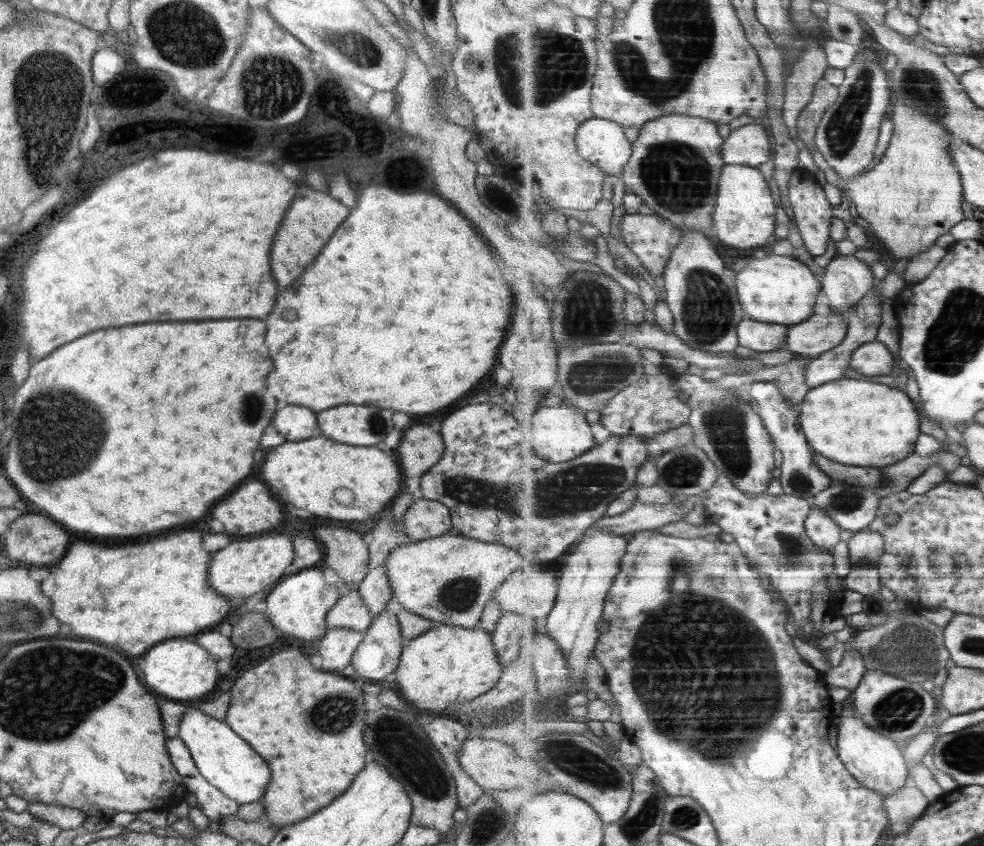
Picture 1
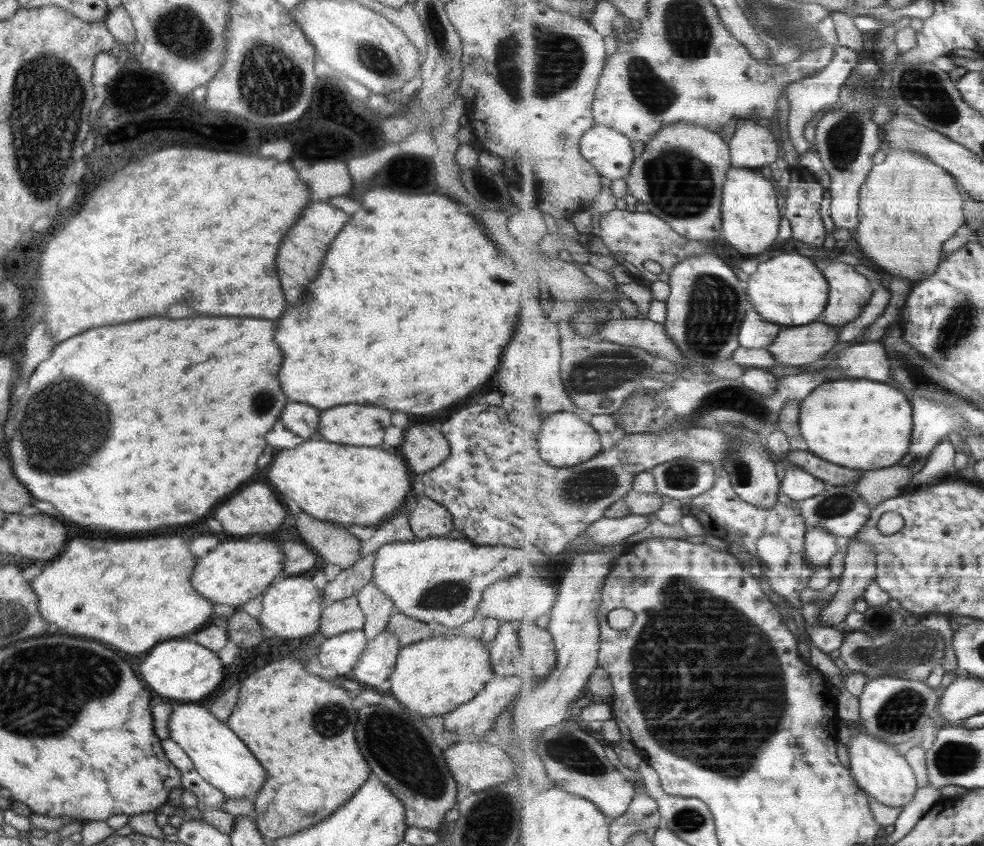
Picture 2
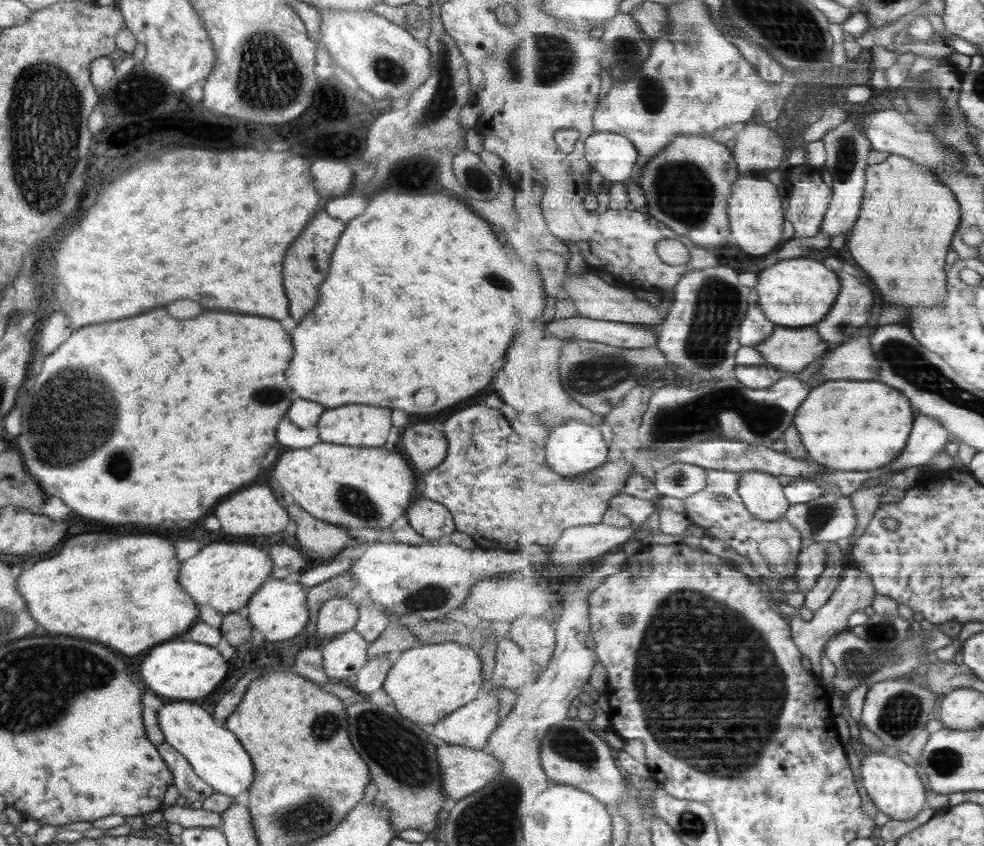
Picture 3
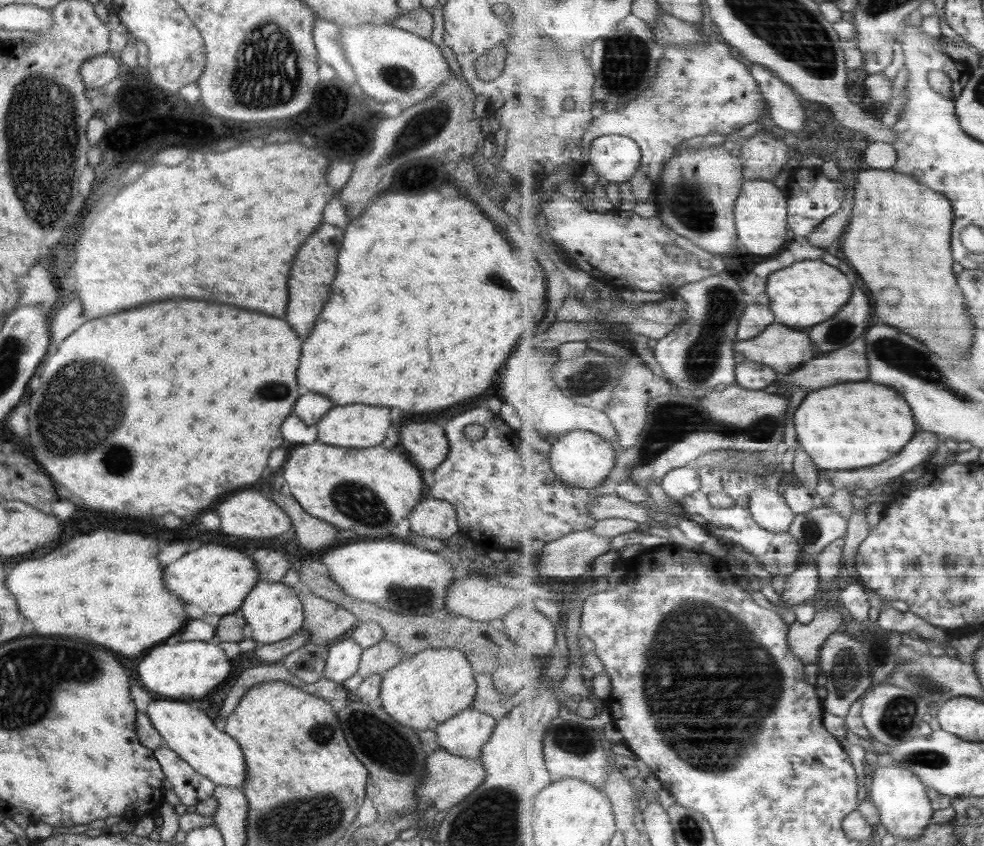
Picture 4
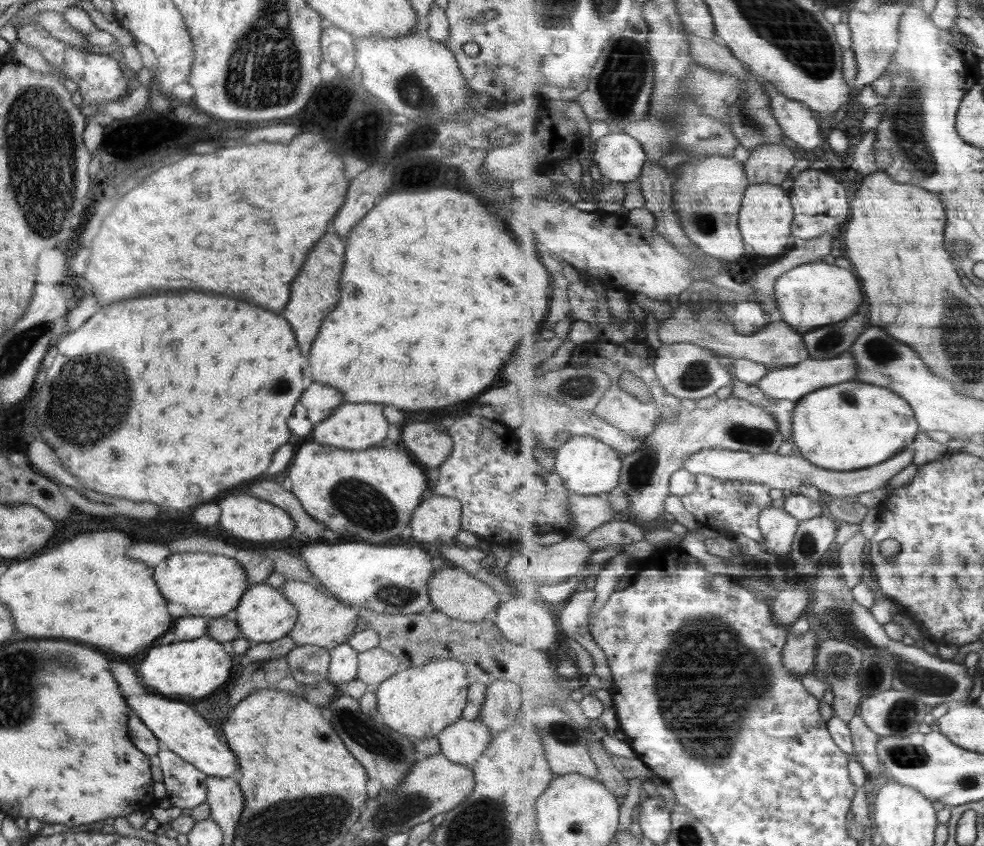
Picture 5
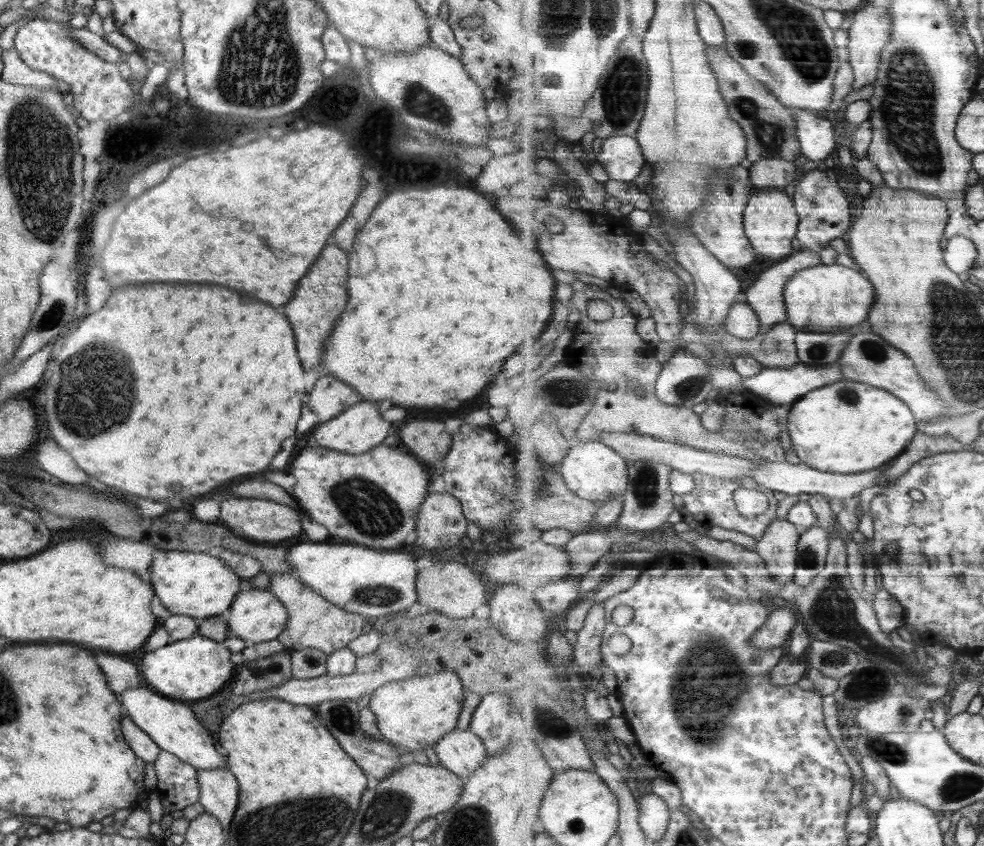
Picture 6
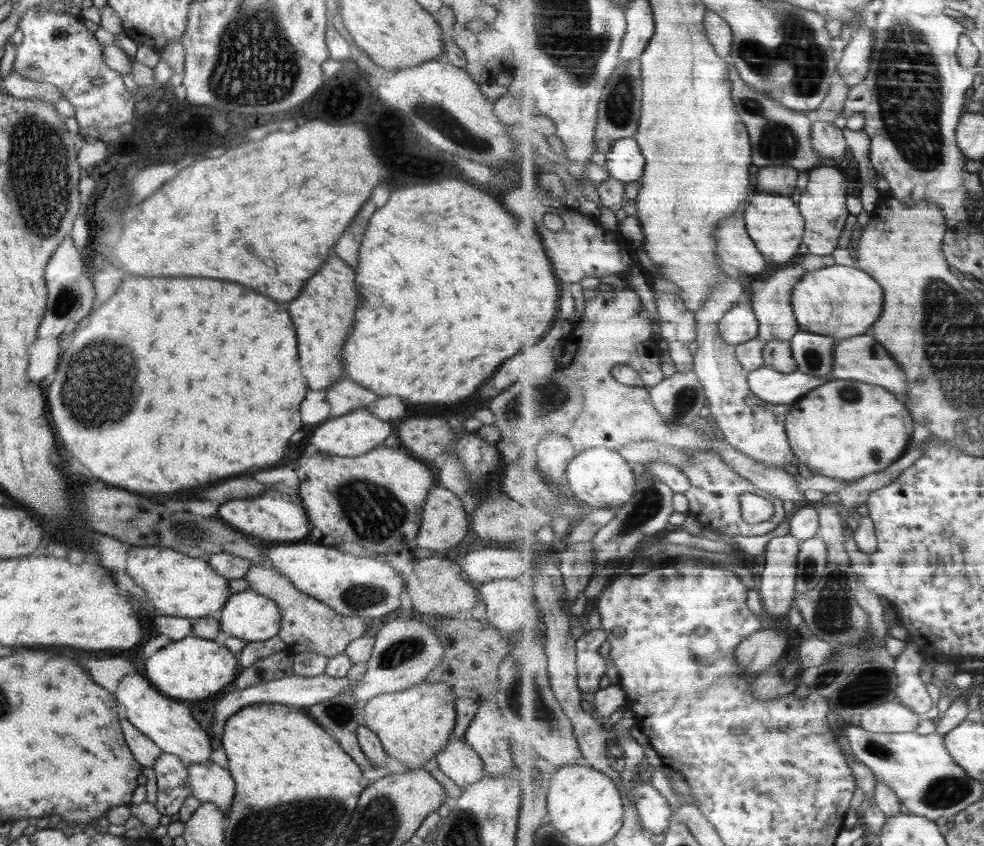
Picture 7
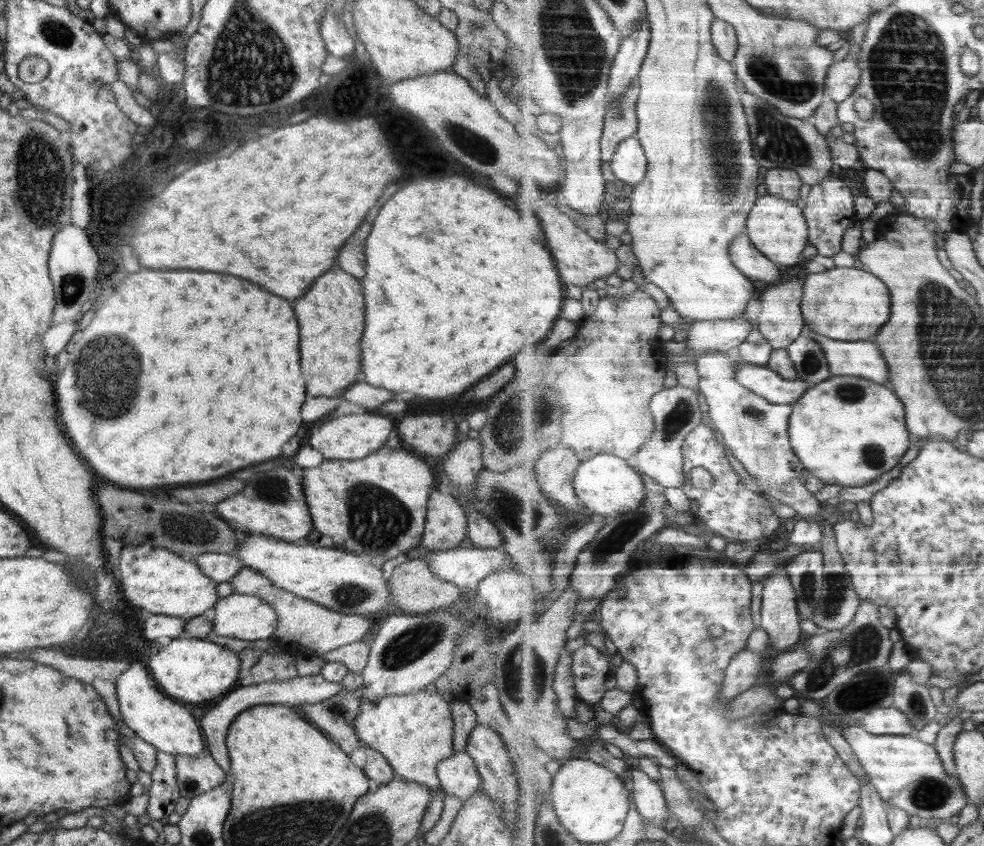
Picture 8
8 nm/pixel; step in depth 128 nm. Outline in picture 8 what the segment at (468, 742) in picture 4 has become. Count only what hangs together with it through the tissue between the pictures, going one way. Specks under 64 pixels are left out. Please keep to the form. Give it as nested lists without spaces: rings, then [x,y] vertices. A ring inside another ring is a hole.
[[[454,750],[452,757],[438,763],[436,770],[442,792],[463,802],[478,791],[482,784],[474,760],[465,750]]]

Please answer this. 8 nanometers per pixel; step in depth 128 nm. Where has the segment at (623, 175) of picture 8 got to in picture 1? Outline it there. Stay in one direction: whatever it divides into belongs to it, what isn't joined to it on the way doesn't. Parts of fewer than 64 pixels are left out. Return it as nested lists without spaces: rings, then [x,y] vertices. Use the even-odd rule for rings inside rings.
[[[595,116],[580,127],[576,140],[579,154],[605,174],[614,179],[625,174],[634,145],[619,122]]]

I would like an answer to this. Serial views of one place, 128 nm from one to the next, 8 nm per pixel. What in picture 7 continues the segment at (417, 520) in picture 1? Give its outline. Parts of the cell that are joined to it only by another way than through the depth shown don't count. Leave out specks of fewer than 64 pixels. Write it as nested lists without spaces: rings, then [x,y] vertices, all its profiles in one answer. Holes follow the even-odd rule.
[[[432,487],[423,504],[421,525],[413,546],[444,550],[466,536],[467,513],[460,499],[447,488]]]

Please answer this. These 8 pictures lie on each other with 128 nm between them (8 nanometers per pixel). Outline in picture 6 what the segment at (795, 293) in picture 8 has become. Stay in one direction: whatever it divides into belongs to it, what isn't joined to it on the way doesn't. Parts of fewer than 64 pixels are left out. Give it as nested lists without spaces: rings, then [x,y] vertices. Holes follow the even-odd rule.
[[[806,248],[792,254],[792,256],[788,257],[788,260],[784,260],[784,262],[780,262],[780,264],[776,264],[776,266],[764,271],[757,279],[757,282],[745,290],[743,298],[759,313],[761,323],[763,324],[762,333],[766,333],[779,324],[789,322],[787,298],[784,296],[784,293],[786,293],[788,282],[792,280],[792,276],[796,272],[800,272],[800,270],[806,270],[806,268],[812,268],[812,266],[820,266],[822,264],[824,262],[822,262],[820,252]]]

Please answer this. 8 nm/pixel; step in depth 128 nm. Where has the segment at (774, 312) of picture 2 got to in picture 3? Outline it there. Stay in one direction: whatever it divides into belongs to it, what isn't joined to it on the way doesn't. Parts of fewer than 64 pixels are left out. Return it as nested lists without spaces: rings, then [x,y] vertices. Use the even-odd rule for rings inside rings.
[[[804,257],[779,262],[760,276],[756,290],[760,292],[760,306],[772,320],[784,327],[812,327],[822,323],[831,314],[840,293],[842,282],[837,272],[830,270],[821,260]]]

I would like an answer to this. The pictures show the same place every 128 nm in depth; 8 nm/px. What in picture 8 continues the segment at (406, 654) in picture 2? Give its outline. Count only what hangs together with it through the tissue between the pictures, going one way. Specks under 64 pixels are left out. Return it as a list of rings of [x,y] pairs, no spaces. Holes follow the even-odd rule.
[[[430,688],[412,694],[372,699],[374,706],[366,712],[360,711],[354,721],[357,739],[362,745],[384,754],[394,775],[408,782],[441,789],[436,767],[452,757],[454,751],[453,716],[445,696]]]

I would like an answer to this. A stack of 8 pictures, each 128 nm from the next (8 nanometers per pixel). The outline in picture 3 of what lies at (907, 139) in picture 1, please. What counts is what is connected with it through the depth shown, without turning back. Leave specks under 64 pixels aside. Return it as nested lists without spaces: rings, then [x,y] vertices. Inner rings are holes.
[[[900,154],[868,168],[867,195],[856,227],[847,236],[856,262],[874,278],[885,302],[935,308],[948,297],[948,252],[963,224],[963,206],[935,170]]]

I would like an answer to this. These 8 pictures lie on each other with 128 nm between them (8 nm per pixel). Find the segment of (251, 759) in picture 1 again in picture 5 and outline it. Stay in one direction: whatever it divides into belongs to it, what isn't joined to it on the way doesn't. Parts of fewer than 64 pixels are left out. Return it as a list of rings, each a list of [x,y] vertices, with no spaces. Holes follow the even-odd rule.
[[[152,694],[128,696],[126,703],[154,733],[163,747],[170,749],[206,776],[234,778],[234,772],[238,770],[234,752],[230,752],[227,743],[224,744],[222,734],[216,733],[206,719],[190,706],[183,702],[167,700],[163,696],[152,696]]]

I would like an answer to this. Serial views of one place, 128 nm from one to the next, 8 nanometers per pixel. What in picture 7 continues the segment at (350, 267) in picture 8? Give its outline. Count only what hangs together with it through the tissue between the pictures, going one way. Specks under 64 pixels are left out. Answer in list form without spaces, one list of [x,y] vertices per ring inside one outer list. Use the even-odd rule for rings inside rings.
[[[368,200],[368,204],[364,204],[364,208],[358,212],[356,220],[346,228],[346,232],[342,234],[342,238],[336,242],[334,252],[352,268],[358,266],[358,248],[362,242],[362,236],[366,232],[368,220],[372,216],[372,212],[376,210],[376,204],[372,200]]]

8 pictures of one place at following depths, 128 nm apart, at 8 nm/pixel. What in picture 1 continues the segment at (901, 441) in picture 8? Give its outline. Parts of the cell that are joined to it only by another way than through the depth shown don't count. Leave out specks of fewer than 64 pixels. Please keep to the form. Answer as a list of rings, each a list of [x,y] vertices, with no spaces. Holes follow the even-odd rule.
[[[848,378],[848,380],[824,384],[824,388],[814,388],[807,394],[805,400],[800,410],[804,433],[818,452],[822,452],[824,456],[836,462],[863,467],[887,467],[910,458],[910,454],[916,452],[918,438],[923,433],[921,424],[924,418],[916,408],[918,404],[915,400],[900,388],[878,384],[866,378],[862,380]]]

